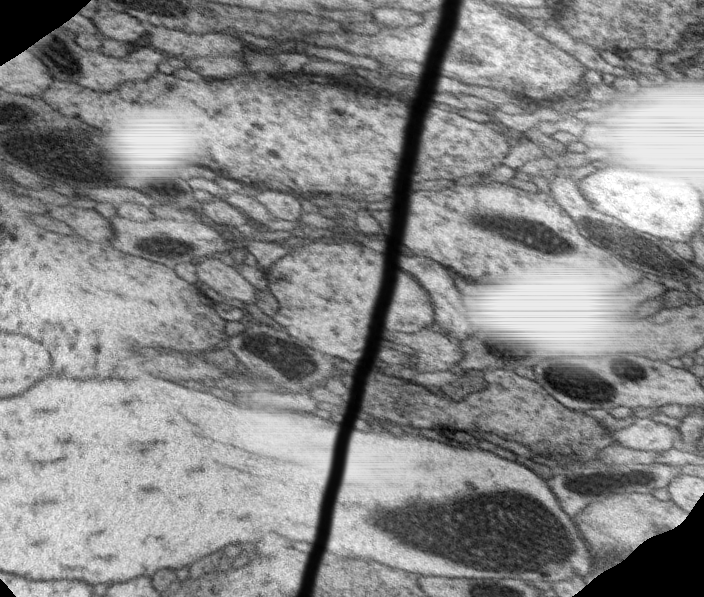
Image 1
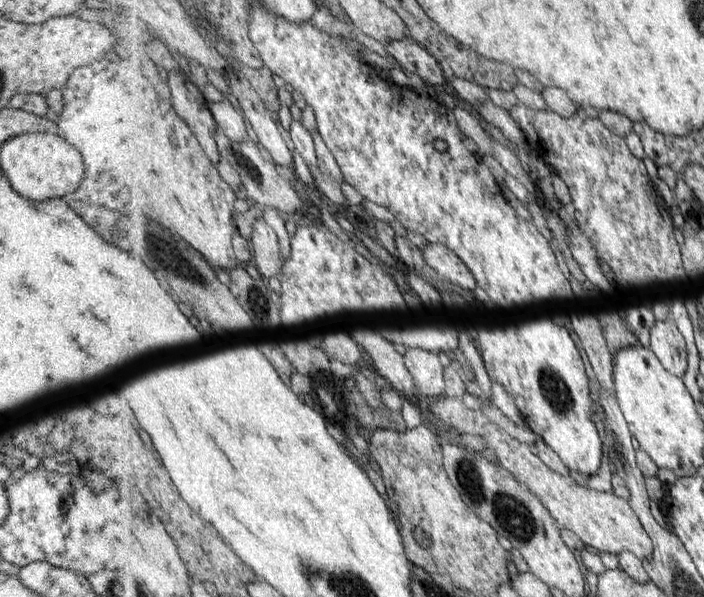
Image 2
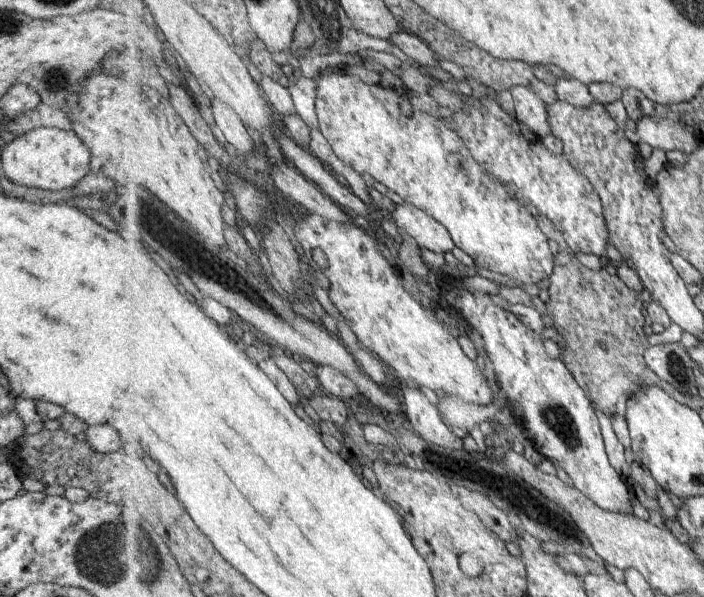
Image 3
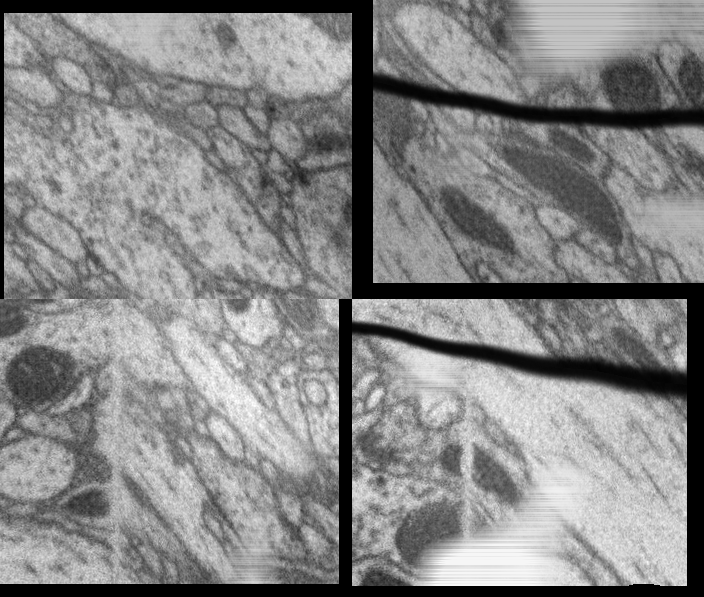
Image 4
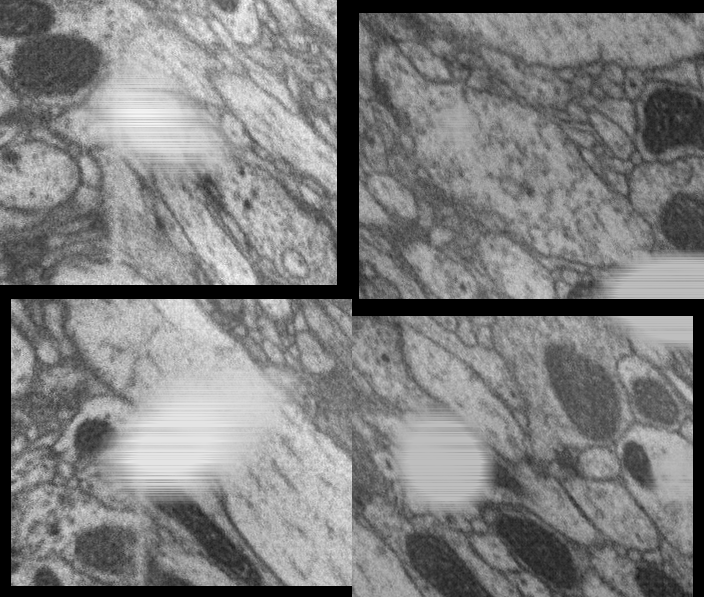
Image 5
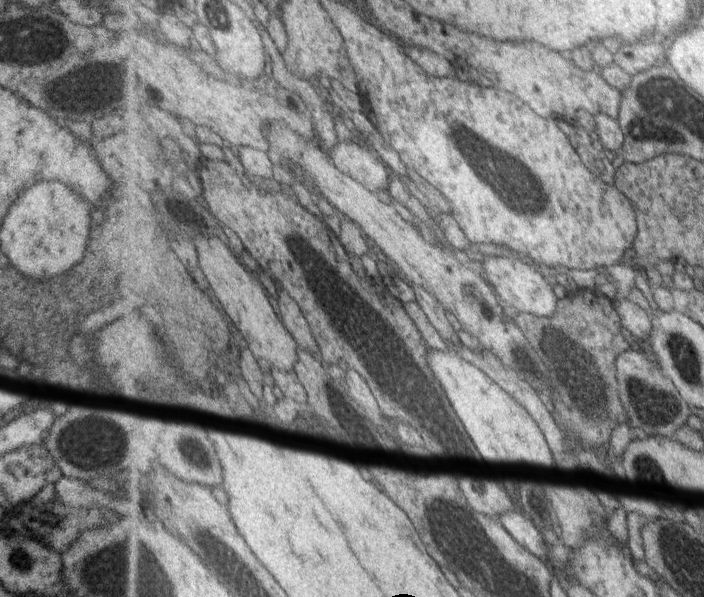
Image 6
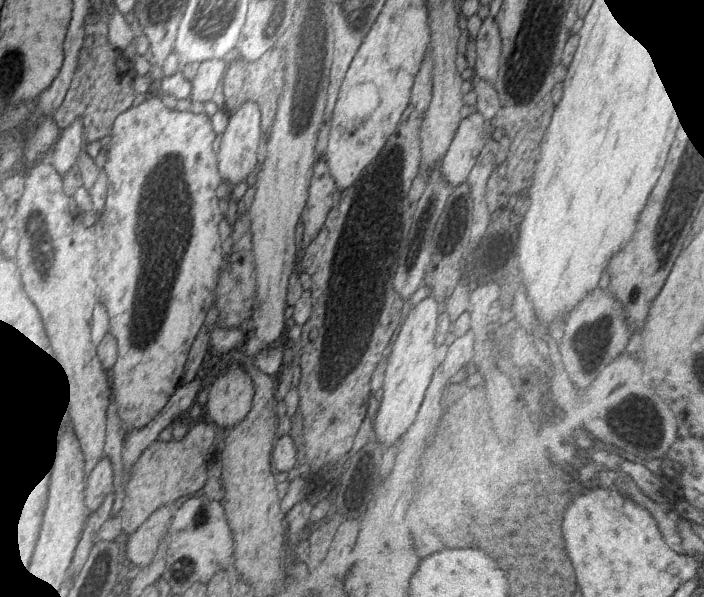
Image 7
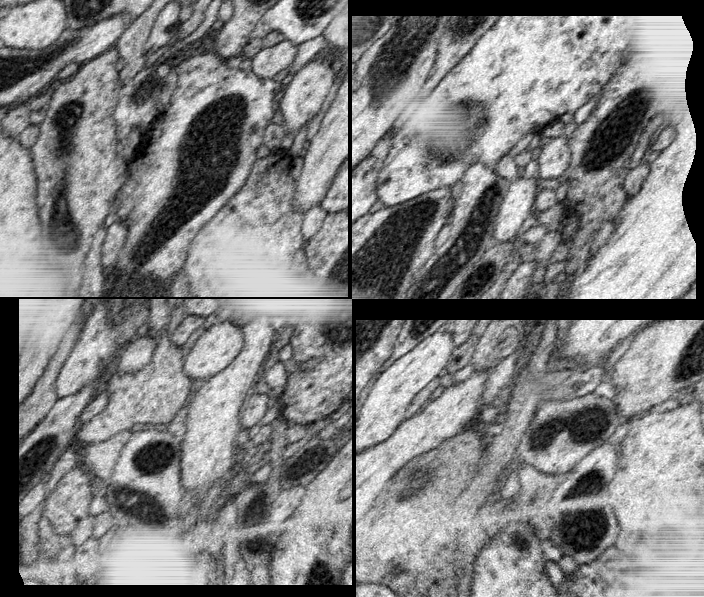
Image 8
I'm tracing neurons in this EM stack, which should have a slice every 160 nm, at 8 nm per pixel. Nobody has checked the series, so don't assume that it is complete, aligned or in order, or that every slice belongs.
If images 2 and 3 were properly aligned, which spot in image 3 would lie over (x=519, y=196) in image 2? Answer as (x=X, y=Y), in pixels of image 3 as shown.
(x=513, y=171)

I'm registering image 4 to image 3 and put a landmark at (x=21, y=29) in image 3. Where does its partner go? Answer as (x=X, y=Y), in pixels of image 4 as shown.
(x=7, y=323)

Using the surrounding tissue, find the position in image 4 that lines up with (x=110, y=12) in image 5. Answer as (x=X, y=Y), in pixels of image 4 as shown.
(x=112, y=319)

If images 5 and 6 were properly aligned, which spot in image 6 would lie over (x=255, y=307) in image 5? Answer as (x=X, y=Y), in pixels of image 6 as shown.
(x=241, y=337)

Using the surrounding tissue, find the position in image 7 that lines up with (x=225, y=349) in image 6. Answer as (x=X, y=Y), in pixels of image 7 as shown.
(x=443, y=388)

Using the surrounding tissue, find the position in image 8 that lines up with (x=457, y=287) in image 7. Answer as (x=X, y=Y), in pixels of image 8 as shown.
(x=457, y=346)

